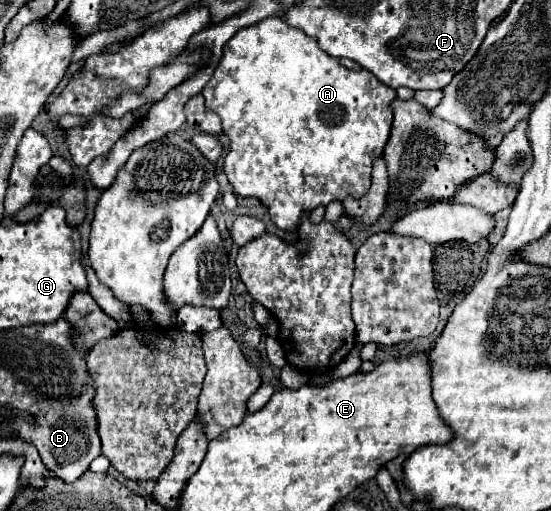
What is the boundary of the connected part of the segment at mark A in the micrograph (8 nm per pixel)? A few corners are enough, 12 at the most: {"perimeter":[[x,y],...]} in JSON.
{"perimeter":[[267,17],[205,85],[225,175],[297,231],[359,199],[395,89]]}

